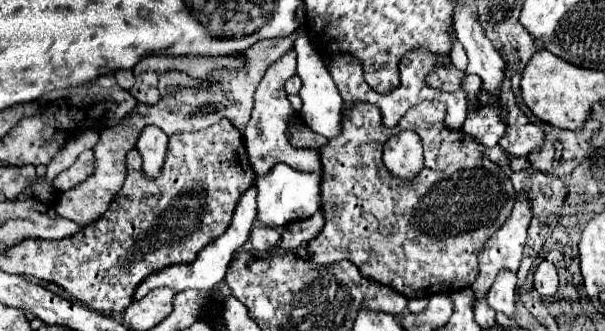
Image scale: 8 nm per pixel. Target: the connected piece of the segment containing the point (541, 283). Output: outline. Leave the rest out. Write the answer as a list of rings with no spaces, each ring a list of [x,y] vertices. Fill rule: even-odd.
[[[543,260],[539,268],[535,270],[535,290],[541,294],[541,298],[551,298],[557,292],[557,270],[549,260]]]

